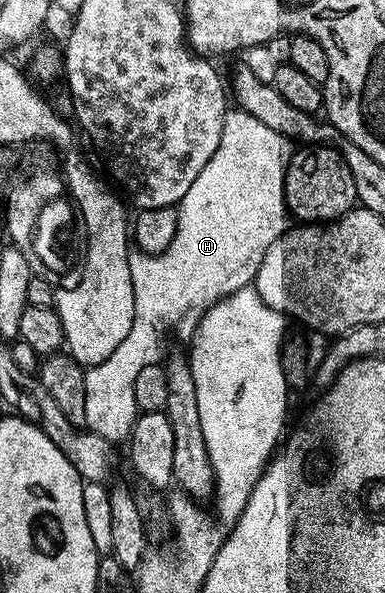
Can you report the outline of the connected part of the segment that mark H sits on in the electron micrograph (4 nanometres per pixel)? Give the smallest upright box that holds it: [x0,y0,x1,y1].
[85,107,294,443]

